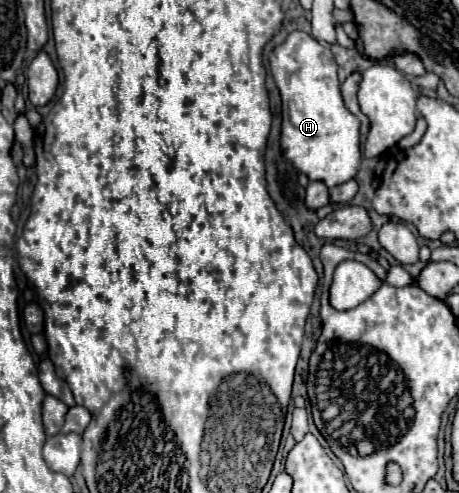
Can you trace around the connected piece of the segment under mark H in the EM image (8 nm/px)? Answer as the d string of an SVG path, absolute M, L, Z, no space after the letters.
M292 32L284 44L274 48L270 54L270 70L274 82L282 96L282 152L294 164L296 170L304 172L310 180L320 180L328 188L344 184L352 180L360 166L360 142L358 142L358 120L356 116L344 106L340 94L340 82L336 76L336 62L328 46L322 46L318 40L308 36L306 32Z

